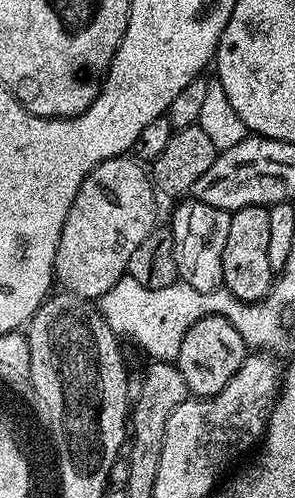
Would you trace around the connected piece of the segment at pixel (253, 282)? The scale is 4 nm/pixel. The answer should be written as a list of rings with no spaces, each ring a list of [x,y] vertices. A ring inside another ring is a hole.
[[[247,206],[231,211],[226,252],[222,252],[223,289],[243,302],[260,302],[272,291],[274,273],[270,268],[270,210],[267,206]]]

